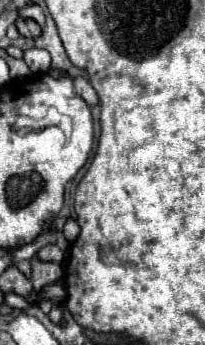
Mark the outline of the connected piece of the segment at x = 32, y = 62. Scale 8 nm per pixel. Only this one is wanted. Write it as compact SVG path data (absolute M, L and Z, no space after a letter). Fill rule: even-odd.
M29 48L25 50L23 60L27 62L27 66L35 72L35 74L43 74L51 68L51 54L43 48Z

